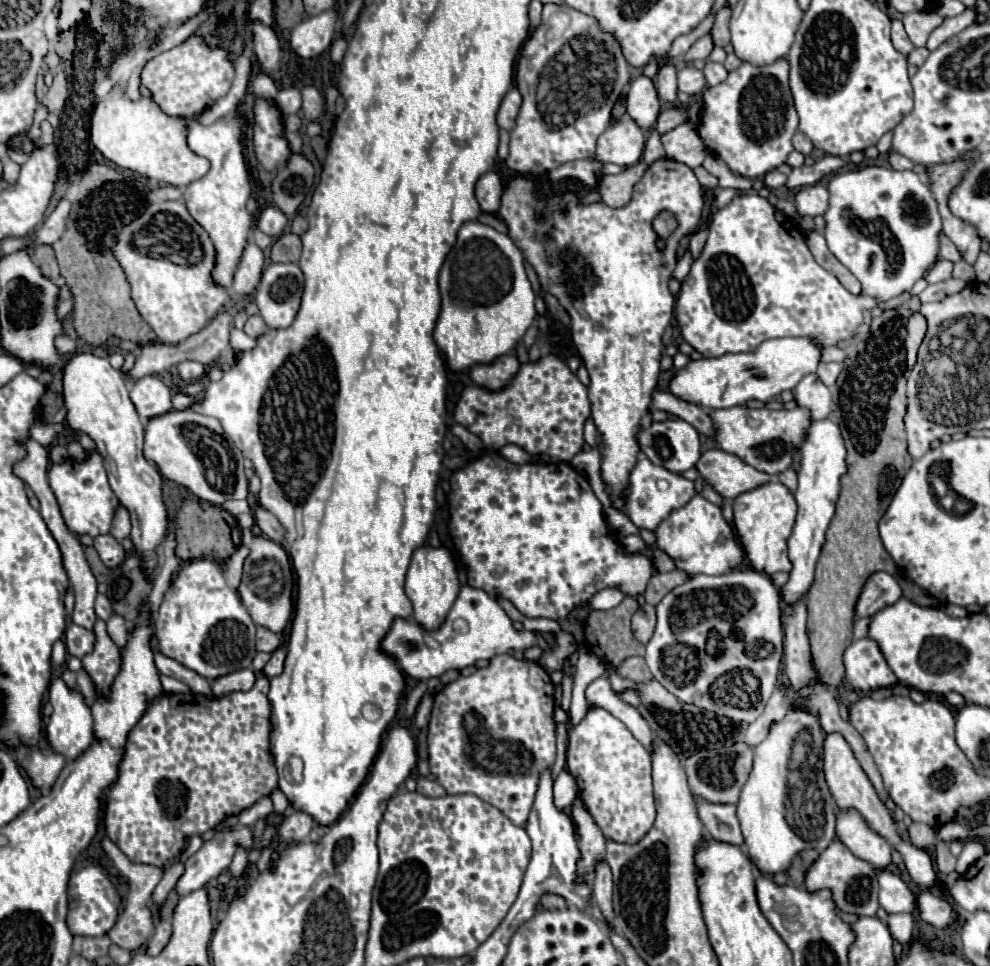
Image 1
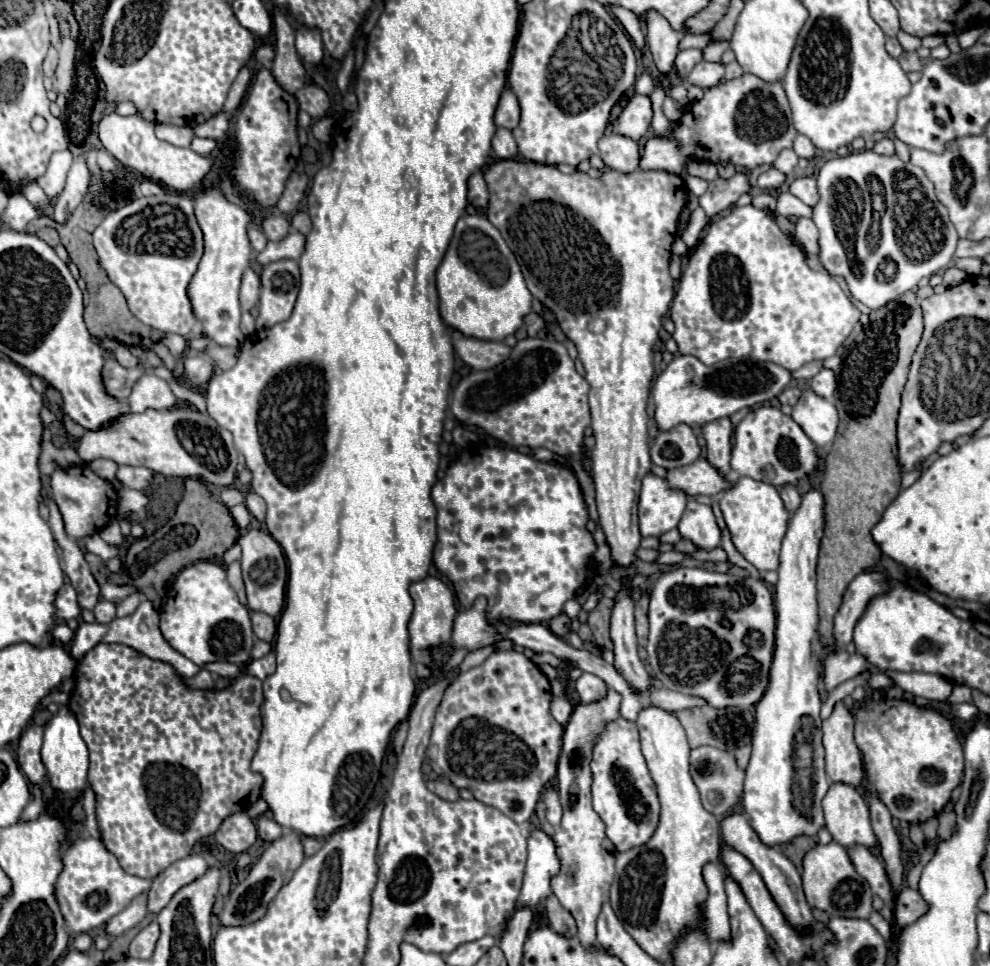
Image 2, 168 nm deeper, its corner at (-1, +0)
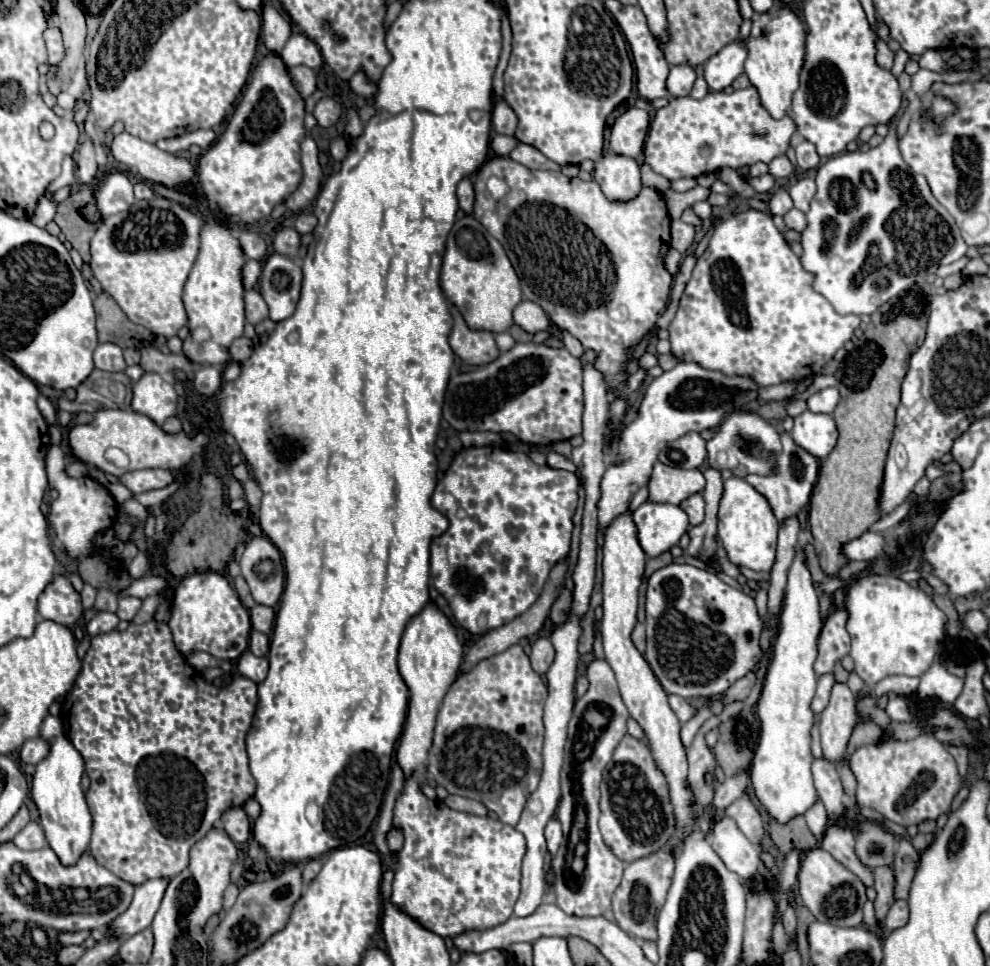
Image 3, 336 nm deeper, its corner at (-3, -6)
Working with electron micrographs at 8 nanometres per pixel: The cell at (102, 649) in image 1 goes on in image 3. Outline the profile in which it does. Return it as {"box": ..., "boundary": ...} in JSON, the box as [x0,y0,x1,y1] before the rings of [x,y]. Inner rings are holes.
{"box":[62,620,258,884],"boundary":[[[150,620],[146,624],[132,624],[124,630],[112,630],[110,634],[98,634],[92,638],[90,650],[86,652],[82,660],[82,670],[68,692],[64,704],[62,704],[62,722],[64,722],[64,734],[78,746],[80,754],[86,758],[86,772],[90,776],[90,790],[86,792],[86,802],[90,806],[94,828],[92,828],[92,842],[90,842],[90,854],[94,854],[96,862],[108,868],[114,876],[130,882],[130,884],[142,884],[150,878],[162,878],[162,876],[176,876],[188,866],[188,852],[190,848],[202,840],[220,820],[220,816],[236,806],[244,806],[246,800],[250,800],[256,792],[256,782],[248,770],[248,754],[246,754],[246,736],[252,728],[252,718],[258,706],[258,692],[256,684],[248,678],[242,678],[236,674],[230,684],[224,688],[216,688],[214,684],[208,684],[202,674],[198,674],[186,658],[176,650],[172,642],[172,634],[166,622]]]}

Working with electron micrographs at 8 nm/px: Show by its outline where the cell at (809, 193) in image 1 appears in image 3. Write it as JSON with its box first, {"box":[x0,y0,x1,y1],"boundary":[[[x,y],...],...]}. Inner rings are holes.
{"box":[788,178,816,212],"boundary":[[[802,178],[794,186],[790,186],[788,192],[790,192],[792,200],[794,200],[794,208],[798,208],[802,212],[808,212],[810,202],[812,202],[812,198],[816,194],[816,184],[814,184],[812,178]]]}

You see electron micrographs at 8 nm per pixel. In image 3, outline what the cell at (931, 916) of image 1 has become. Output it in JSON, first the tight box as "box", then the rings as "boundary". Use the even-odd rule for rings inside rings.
{"box":[884,900,910,932],"boundary":[[[896,900],[896,902],[892,904],[892,908],[888,910],[888,916],[886,916],[886,920],[884,920],[884,926],[886,926],[886,930],[892,932],[892,930],[896,930],[896,928],[906,926],[908,918],[910,918],[908,902],[906,902],[906,900]]]}

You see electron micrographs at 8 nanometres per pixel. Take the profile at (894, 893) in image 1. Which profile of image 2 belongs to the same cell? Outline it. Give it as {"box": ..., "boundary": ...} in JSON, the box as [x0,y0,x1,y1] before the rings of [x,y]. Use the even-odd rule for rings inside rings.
{"box":[848,844,894,904],"boundary":[[[856,844],[856,848],[848,848],[848,856],[856,868],[856,872],[868,880],[872,892],[880,896],[886,904],[894,904],[894,892],[890,888],[884,864],[864,846]]]}

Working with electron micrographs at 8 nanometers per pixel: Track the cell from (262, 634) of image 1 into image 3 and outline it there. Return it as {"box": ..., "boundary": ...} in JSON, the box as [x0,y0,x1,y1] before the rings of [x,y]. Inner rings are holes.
{"box":[250,606,274,636],"boundary":[[[254,606],[250,610],[250,620],[252,620],[252,628],[270,636],[272,634],[272,626],[274,626],[274,608],[268,606]]]}

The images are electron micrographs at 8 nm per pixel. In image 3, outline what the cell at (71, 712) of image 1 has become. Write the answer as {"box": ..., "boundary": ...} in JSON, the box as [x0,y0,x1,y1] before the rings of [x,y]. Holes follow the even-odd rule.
{"box":[32,734,92,864],"boundary":[[[62,734],[50,740],[48,756],[36,764],[36,774],[32,778],[32,798],[40,812],[40,826],[48,838],[50,848],[62,858],[66,864],[74,864],[90,844],[92,832],[92,814],[86,804],[86,796],[82,790],[82,776],[86,772],[82,754],[74,748],[74,744]]]}

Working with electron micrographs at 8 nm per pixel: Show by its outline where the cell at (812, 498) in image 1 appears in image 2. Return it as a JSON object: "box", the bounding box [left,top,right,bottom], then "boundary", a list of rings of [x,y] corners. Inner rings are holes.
{"box":[742,490,830,846],"boundary":[[[810,490],[808,494],[802,496],[802,504],[796,510],[796,514],[790,518],[788,532],[782,542],[782,552],[780,552],[780,568],[778,568],[778,582],[774,590],[774,608],[776,608],[776,640],[774,640],[774,658],[772,658],[772,668],[770,668],[770,682],[768,688],[762,696],[762,700],[756,704],[756,728],[752,736],[752,756],[746,768],[746,780],[744,780],[744,798],[742,806],[746,816],[750,818],[752,828],[758,832],[764,844],[768,846],[778,846],[782,842],[790,842],[792,838],[800,834],[816,836],[818,830],[824,826],[824,812],[822,812],[822,798],[830,788],[830,782],[824,772],[824,748],[822,748],[822,730],[820,730],[820,694],[818,694],[818,684],[820,684],[820,640],[818,640],[818,606],[816,606],[816,560],[818,560],[818,546],[822,540],[822,530],[824,530],[824,498],[818,490]]]}

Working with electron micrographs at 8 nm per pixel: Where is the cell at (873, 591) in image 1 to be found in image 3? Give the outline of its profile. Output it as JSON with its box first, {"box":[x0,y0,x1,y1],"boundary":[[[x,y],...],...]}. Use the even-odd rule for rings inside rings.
{"box":[814,608,850,674],"boundary":[[[836,608],[834,614],[828,616],[824,622],[822,634],[818,638],[818,658],[814,664],[816,674],[832,672],[836,662],[840,662],[850,652],[850,636],[846,632],[848,622],[848,610]]]}

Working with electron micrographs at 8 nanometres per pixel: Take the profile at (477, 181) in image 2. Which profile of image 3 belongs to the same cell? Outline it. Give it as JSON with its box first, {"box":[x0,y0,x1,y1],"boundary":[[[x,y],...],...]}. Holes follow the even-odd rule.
{"box":[458,178,474,214],"boundary":[[[464,178],[460,184],[458,184],[458,202],[460,202],[460,208],[466,212],[466,214],[472,214],[474,210],[474,184]]]}

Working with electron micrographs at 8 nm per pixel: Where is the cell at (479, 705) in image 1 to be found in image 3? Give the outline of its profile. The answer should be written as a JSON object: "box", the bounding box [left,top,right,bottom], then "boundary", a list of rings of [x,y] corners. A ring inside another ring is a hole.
{"box":[428,644,548,826],"boundary":[[[514,644],[510,650],[478,662],[468,674],[458,676],[436,716],[434,740],[428,752],[428,772],[450,794],[466,796],[482,802],[504,824],[516,826],[528,796],[536,790],[542,776],[542,740],[544,740],[544,702],[548,690],[542,678],[530,668],[530,660],[522,646]]]}

